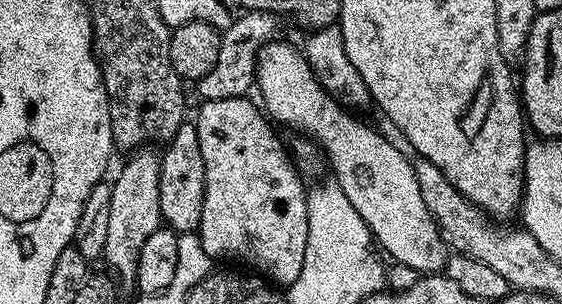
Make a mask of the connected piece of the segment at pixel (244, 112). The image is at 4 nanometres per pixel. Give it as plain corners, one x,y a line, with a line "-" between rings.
244,96
203,102
199,118
194,119
201,140
201,160
205,160
205,196
197,231
199,243
212,260
228,258
231,262
244,262
247,265
244,267
258,272
276,287
290,288
297,276
301,276
305,264
305,244
309,240
307,190
288,147
286,150
275,135
268,115
251,100

